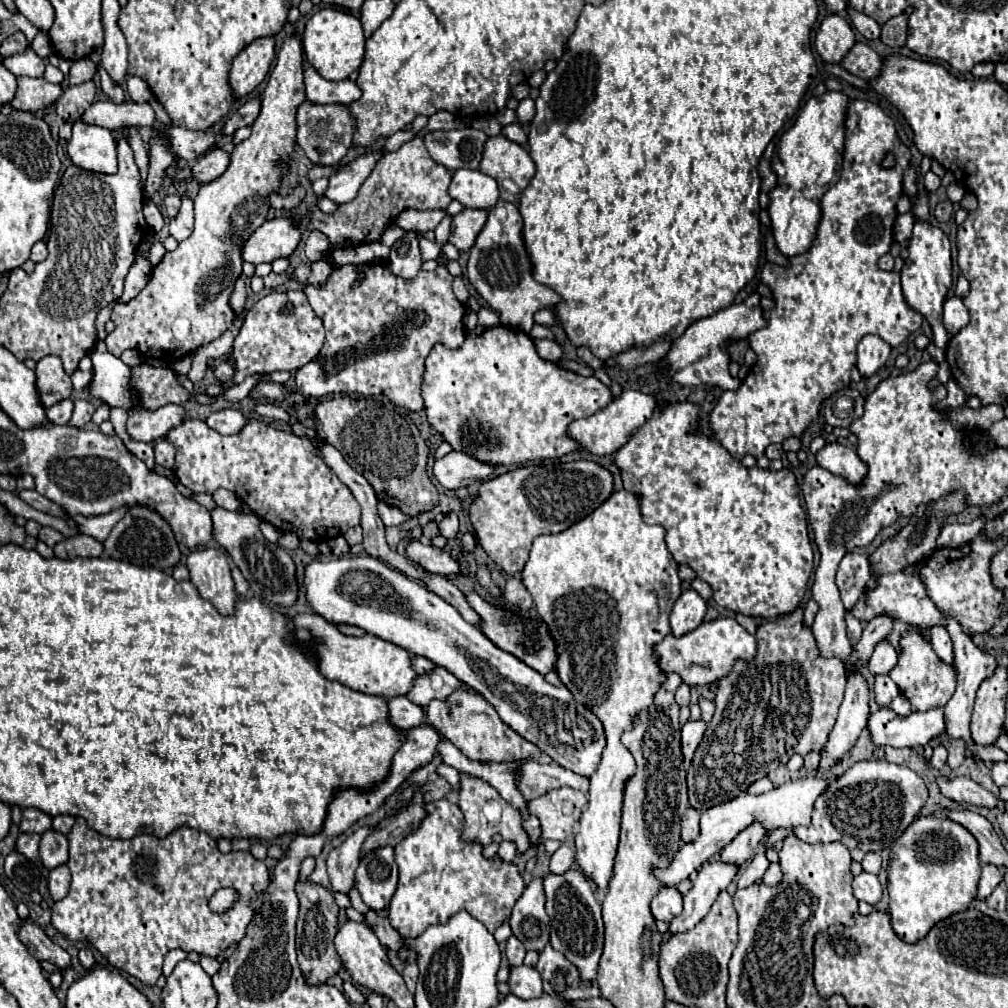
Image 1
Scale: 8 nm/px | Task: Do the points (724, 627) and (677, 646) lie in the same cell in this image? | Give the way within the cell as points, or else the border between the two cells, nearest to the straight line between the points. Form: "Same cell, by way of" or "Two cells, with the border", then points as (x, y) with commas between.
Same cell, by way of (717, 625)

